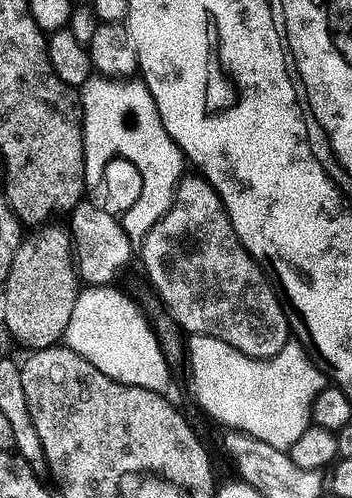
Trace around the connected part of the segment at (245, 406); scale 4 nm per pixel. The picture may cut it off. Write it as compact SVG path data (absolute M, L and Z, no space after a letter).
M194 336L189 341L190 374L194 377L192 390L202 390L201 402L206 402L206 406L210 406L206 412L207 415L214 410L209 417L215 423L220 422L227 426L225 428L227 431L246 434L264 444L272 444L272 448L284 451L290 449L286 442L278 442L278 438L266 438L262 441L262 434L294 434L294 438L300 440L300 436L304 436L304 432L311 429L314 401L321 390L327 389L328 378L326 382L325 376L318 371L319 363L311 357L308 350L306 355L306 350L302 347L305 345L301 341L291 340L286 345L286 349L278 353L275 358L265 360L241 357L237 350L219 338Z

